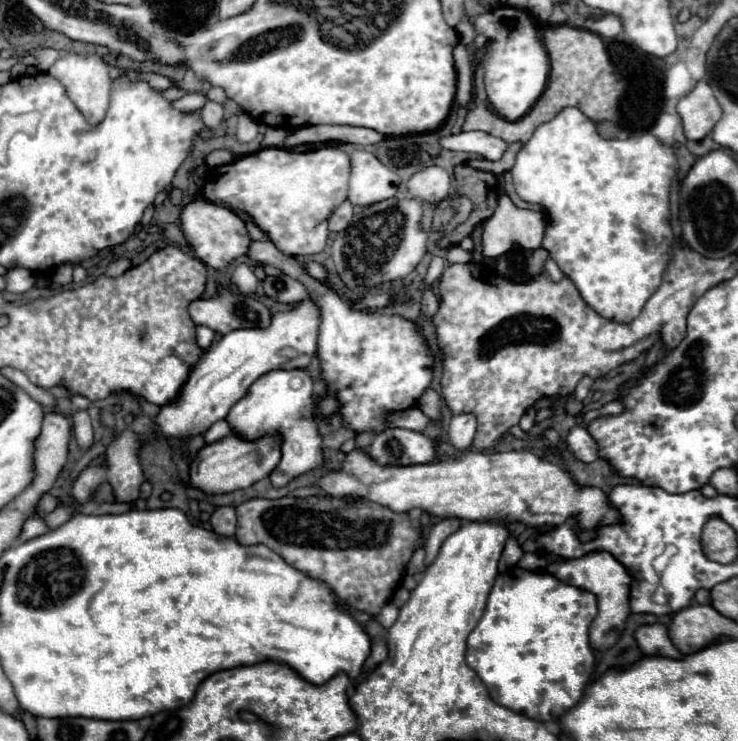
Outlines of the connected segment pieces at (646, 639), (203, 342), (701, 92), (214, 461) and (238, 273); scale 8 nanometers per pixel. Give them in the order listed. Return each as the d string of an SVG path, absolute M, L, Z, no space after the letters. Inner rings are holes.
M644 624L636 628L634 638L640 646L640 650L646 656L668 656L668 658L680 658L682 654L674 648L674 644L668 638L668 630L662 624Z
M196 326L196 338L198 338L198 346L202 348L208 348L214 340L214 332L206 326Z
M698 82L696 88L678 102L676 110L682 118L684 136L688 140L702 140L708 136L722 114L720 104L706 82Z
M232 434L218 442L206 444L190 464L192 486L204 490L206 494L220 494L248 488L254 482L268 478L272 470L276 470L276 466L280 464L280 442L282 438L278 434L264 434L264 438L256 440L246 440Z
M246 263L238 264L236 270L232 272L232 284L242 292L242 294L254 294L256 292L256 276L252 268Z

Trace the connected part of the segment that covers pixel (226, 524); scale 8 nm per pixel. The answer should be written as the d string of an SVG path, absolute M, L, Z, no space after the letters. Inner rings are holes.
M232 506L216 508L214 514L210 516L210 524L212 524L216 534L234 536L234 532L236 532L236 510Z

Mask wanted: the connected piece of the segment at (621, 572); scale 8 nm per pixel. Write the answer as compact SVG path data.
M600 550L600 552L588 552L580 558L552 562L548 566L548 572L566 584L572 584L572 586L578 586L578 588L584 588L584 590L596 594L598 614L590 626L590 646L598 648L598 650L614 646L616 640L620 638L624 624L626 624L626 618L630 614L628 594L630 594L630 580L632 578L630 578L628 570L624 568L624 564L616 562L616 558L612 558L612 554L608 554L606 550Z

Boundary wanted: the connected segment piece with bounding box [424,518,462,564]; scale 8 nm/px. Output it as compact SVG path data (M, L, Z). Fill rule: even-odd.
M444 518L438 524L434 524L434 528L430 530L430 534L426 538L426 544L424 544L424 548L426 548L426 564L430 564L438 556L438 550L442 546L442 542L452 532L456 532L460 528L460 524L462 524L460 518Z

